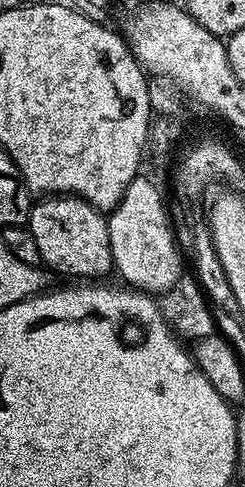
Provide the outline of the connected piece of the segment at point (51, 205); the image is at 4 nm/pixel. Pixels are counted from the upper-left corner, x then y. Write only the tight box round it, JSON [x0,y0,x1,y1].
[27,195,114,279]

